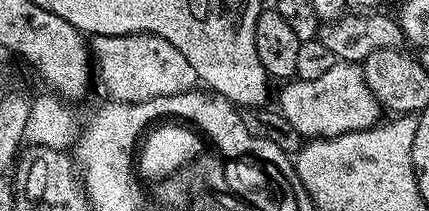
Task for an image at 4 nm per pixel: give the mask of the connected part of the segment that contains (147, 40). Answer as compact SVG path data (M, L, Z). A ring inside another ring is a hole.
M154 34L96 35L90 41L90 53L107 98L119 103L140 103L160 96L191 91L197 77L190 61L165 38Z

